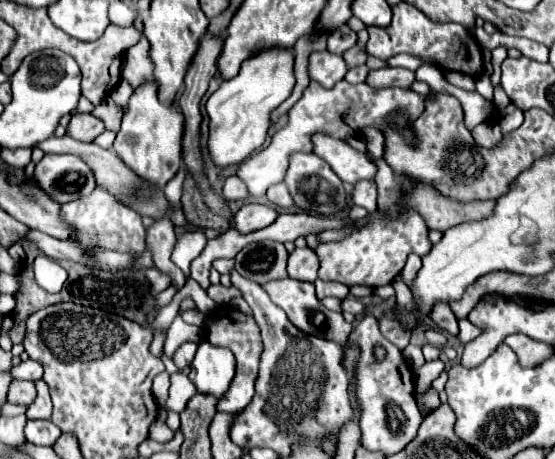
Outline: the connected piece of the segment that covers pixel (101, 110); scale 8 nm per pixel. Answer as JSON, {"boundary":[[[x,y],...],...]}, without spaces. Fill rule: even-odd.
{"boundary":[[[106,98],[102,104],[98,104],[94,108],[94,114],[106,122],[106,128],[110,128],[114,132],[120,130],[120,120],[124,116],[124,110],[112,98]]]}

